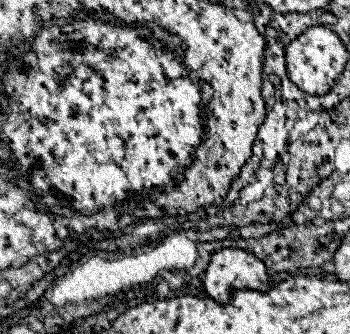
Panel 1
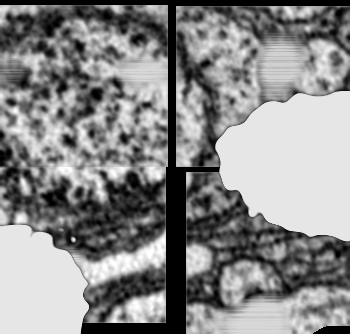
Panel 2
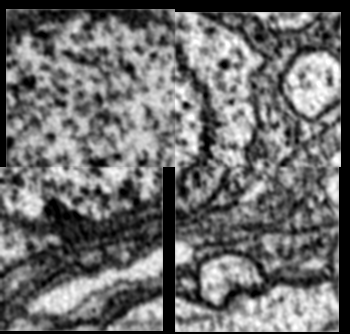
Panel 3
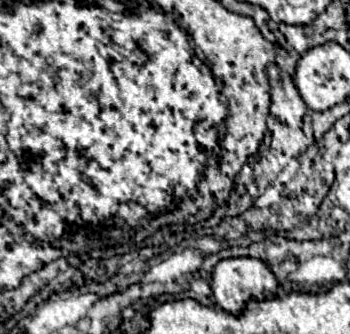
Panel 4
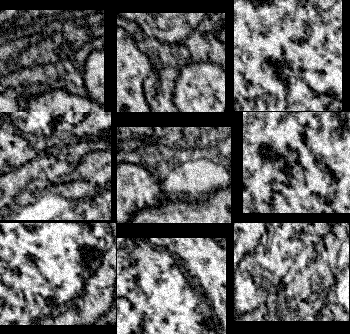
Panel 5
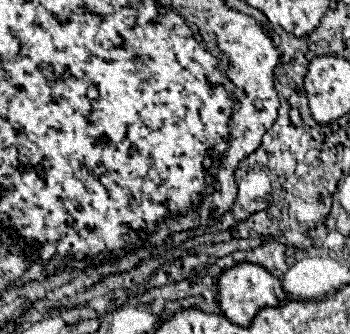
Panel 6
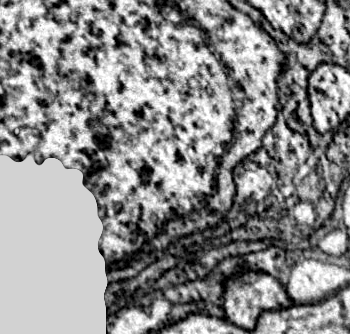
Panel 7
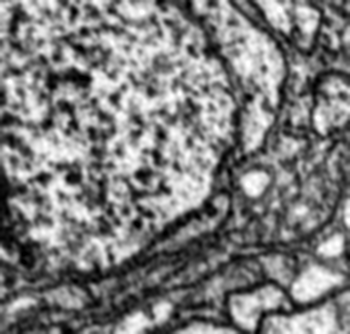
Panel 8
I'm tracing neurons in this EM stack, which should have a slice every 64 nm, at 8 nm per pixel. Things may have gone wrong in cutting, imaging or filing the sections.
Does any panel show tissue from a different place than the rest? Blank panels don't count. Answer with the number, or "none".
none

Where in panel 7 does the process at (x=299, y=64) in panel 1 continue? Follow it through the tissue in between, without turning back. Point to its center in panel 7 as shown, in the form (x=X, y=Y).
(x=332, y=94)

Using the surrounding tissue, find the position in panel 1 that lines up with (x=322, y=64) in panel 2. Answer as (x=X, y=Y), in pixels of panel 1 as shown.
(x=322, y=59)

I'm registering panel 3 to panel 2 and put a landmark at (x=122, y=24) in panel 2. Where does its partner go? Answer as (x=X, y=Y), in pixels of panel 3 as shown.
(x=136, y=29)

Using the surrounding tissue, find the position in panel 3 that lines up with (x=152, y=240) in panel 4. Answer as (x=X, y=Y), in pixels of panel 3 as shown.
(x=139, y=236)

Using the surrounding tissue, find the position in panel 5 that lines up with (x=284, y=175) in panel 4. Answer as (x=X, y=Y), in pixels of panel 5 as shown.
(x=282, y=273)

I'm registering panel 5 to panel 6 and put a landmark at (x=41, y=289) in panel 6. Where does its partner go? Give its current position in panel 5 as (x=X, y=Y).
(x=34, y=174)

